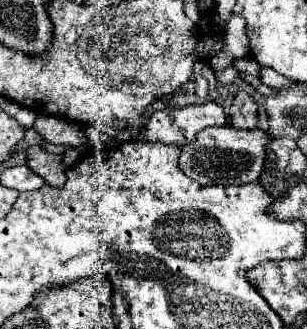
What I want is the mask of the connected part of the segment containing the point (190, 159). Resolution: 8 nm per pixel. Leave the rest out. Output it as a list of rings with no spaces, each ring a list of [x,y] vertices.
[[[232,126],[204,128],[196,138],[196,142],[182,146],[180,168],[186,176],[190,176],[202,186],[212,186],[212,184],[232,186],[232,184],[258,182],[264,172],[268,144],[272,140],[274,138],[260,128],[252,128],[252,130],[246,130],[246,128],[242,130]]]

